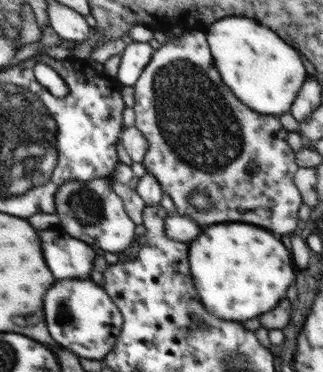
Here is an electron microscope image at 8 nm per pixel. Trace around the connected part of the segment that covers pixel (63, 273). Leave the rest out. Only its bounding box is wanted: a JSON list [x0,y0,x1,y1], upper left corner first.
[39,226,97,278]

